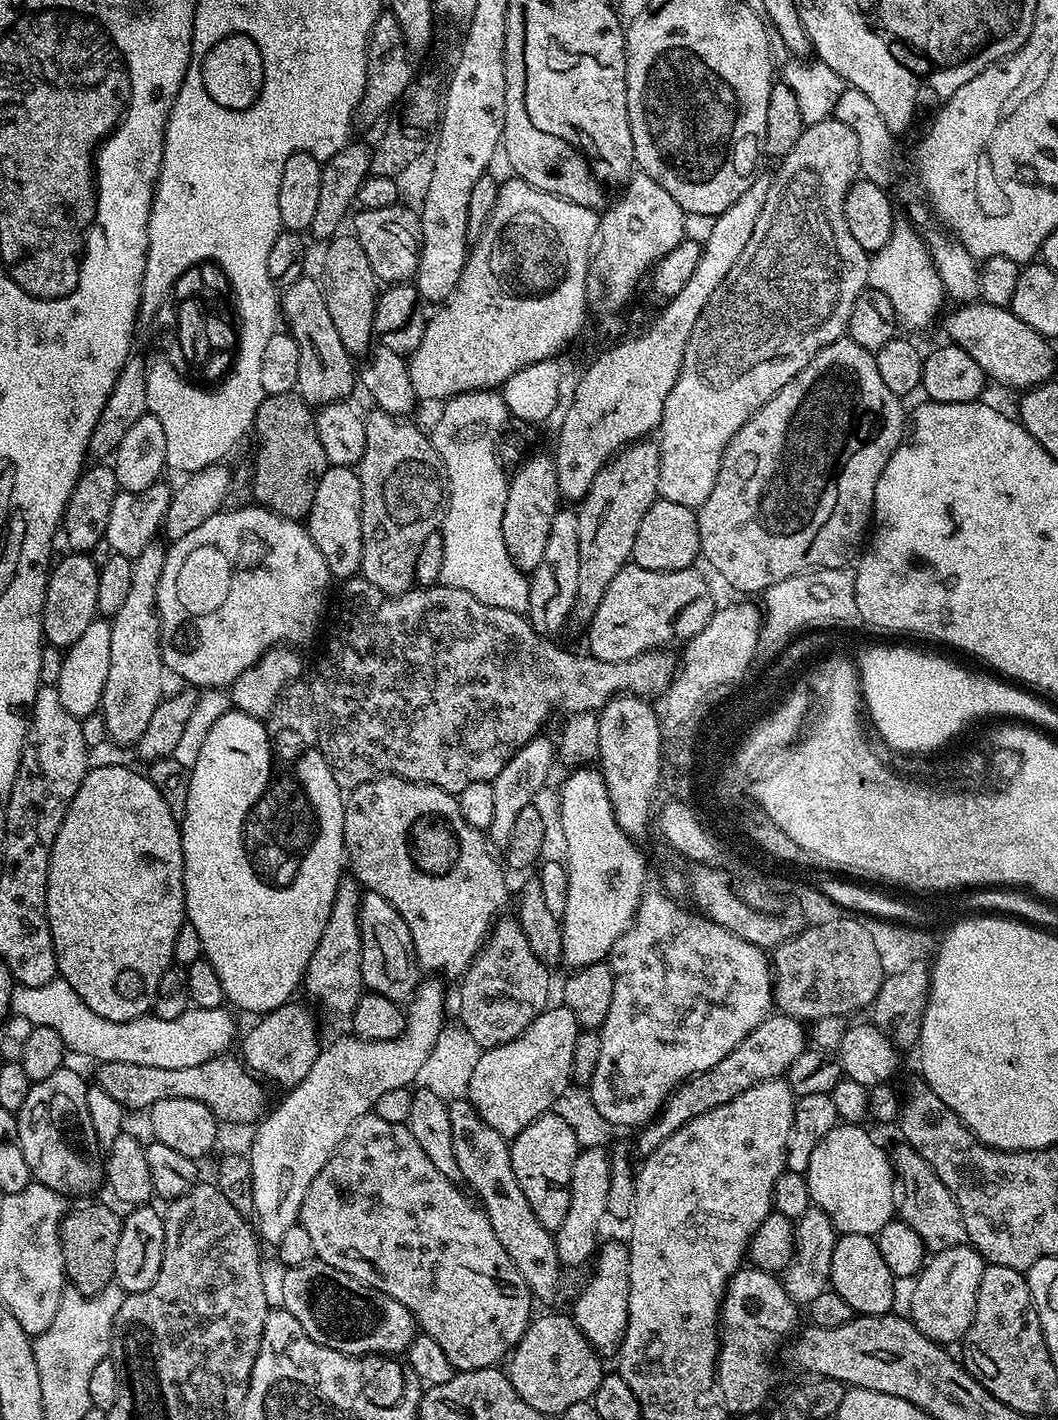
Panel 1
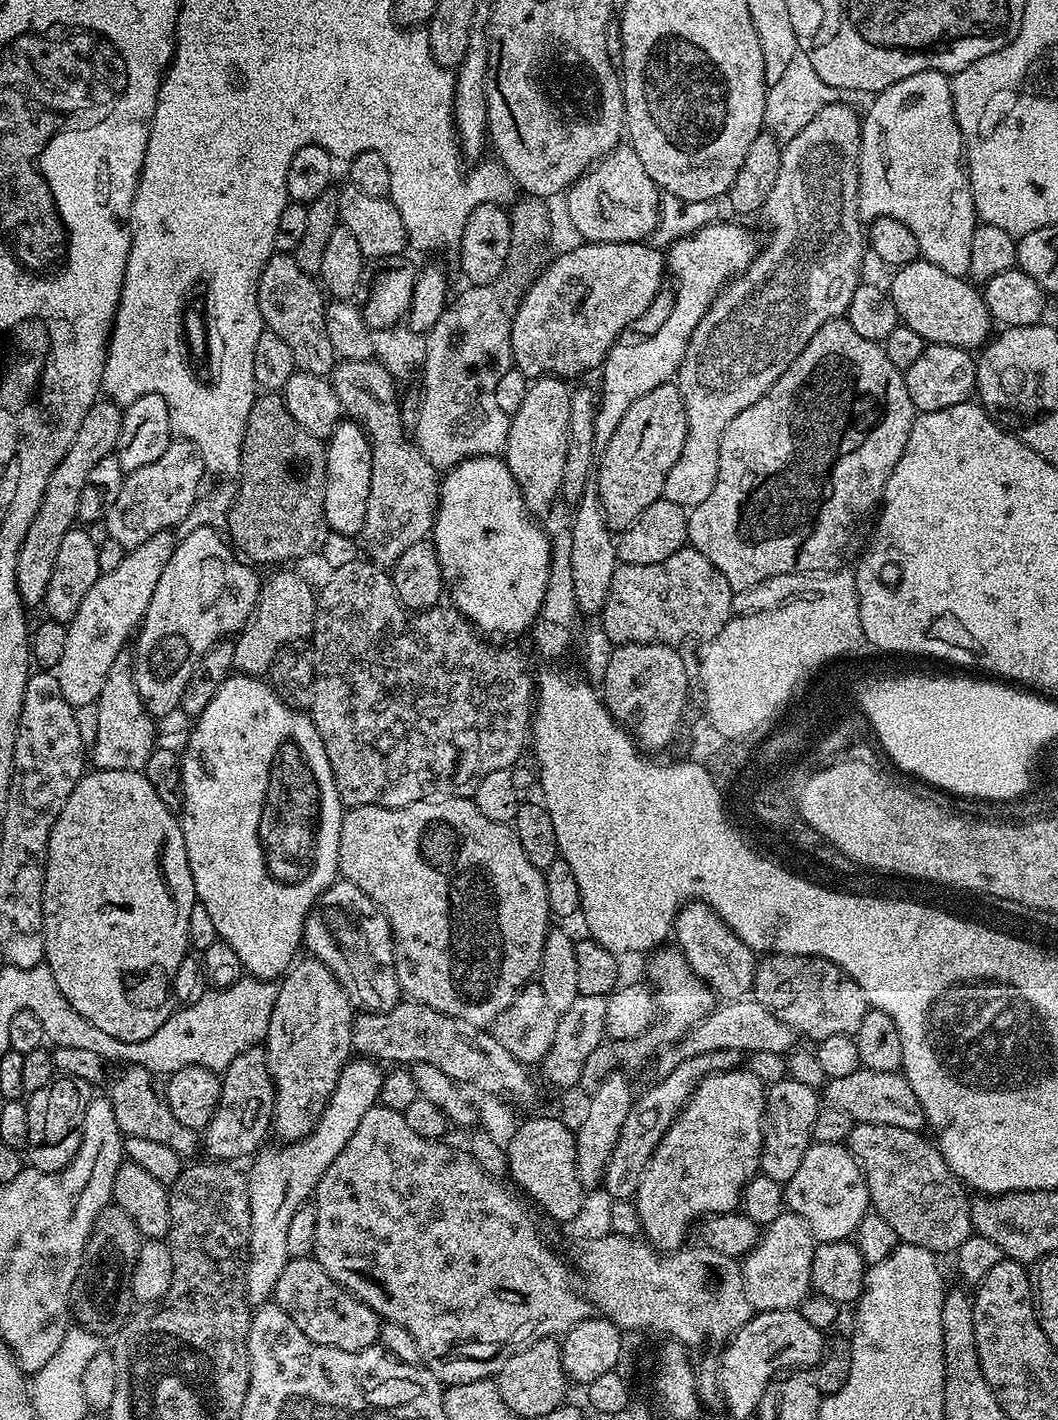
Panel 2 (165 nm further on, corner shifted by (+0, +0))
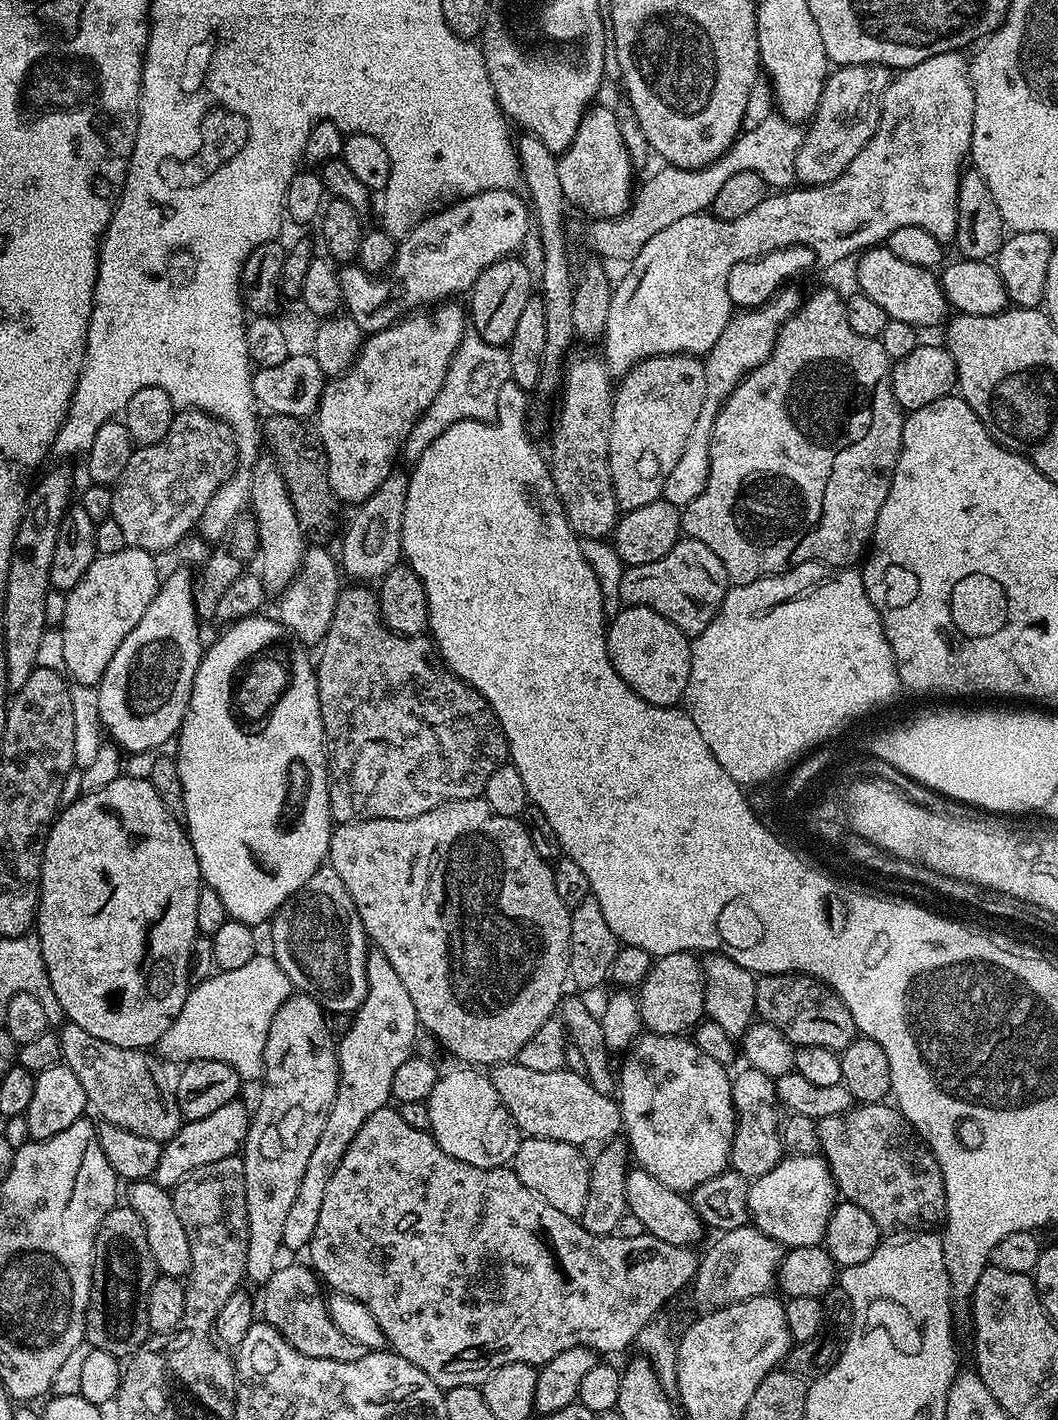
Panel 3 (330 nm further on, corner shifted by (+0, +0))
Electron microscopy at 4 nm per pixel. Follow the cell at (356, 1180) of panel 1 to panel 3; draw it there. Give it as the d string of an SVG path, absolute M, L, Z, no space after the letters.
M392 1106L374 1110L374 1114L362 1122L362 1130L354 1134L354 1142L346 1146L346 1154L342 1154L342 1162L338 1162L326 1186L322 1210L318 1214L318 1226L306 1249L307 1259L321 1281L332 1292L340 1292L343 1296L362 1302L362 1306L374 1314L378 1326L382 1326L382 1334L386 1334L388 1339L388 1348L406 1358L406 1362L418 1366L418 1370L427 1374L441 1390L480 1386L486 1378L490 1378L490 1374L494 1374L494 1370L498 1370L498 1366L506 1366L510 1362L539 1366L550 1362L554 1354L562 1354L562 1350L571 1348L590 1348L597 1354L620 1352L628 1347L631 1349L642 1326L653 1320L659 1313L656 1311L667 1300L674 1299L695 1280L698 1256L694 1253L692 1248L670 1246L670 1242L662 1242L662 1238L647 1234L638 1238L590 1234L590 1230L580 1225L577 1217L554 1210L550 1202L534 1194L534 1190L527 1188L516 1177L511 1167L479 1168L446 1154L446 1150L442 1150L442 1146L438 1146L432 1137L431 1131L414 1130L414 1126L408 1125L400 1111Z

